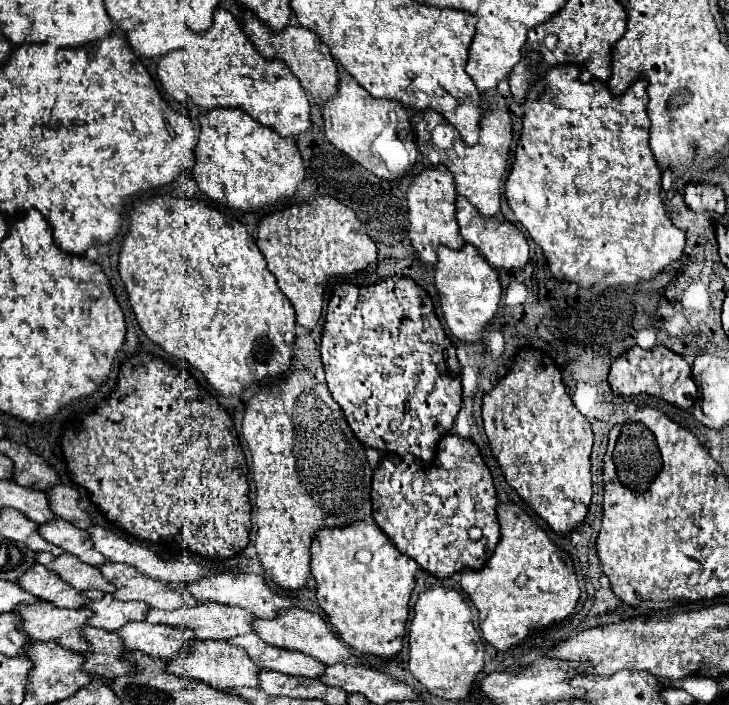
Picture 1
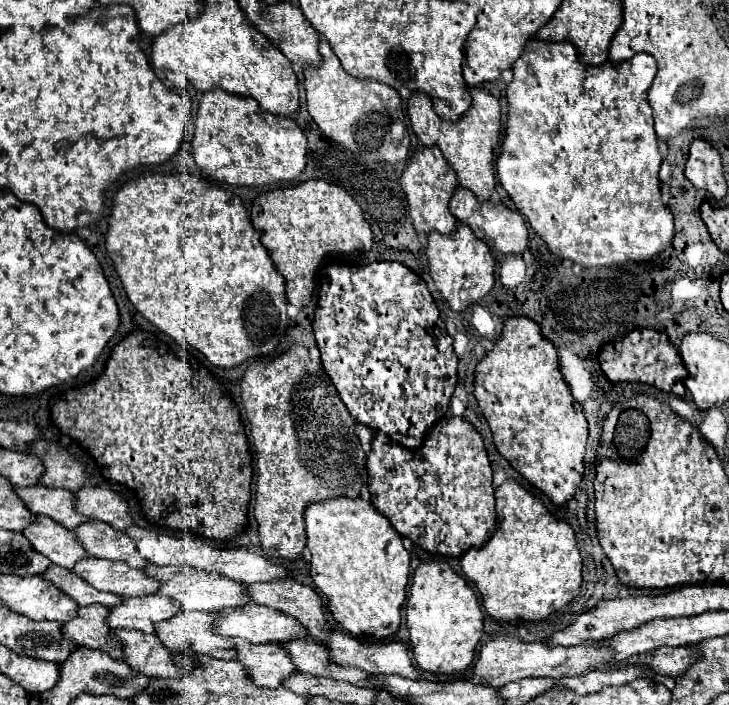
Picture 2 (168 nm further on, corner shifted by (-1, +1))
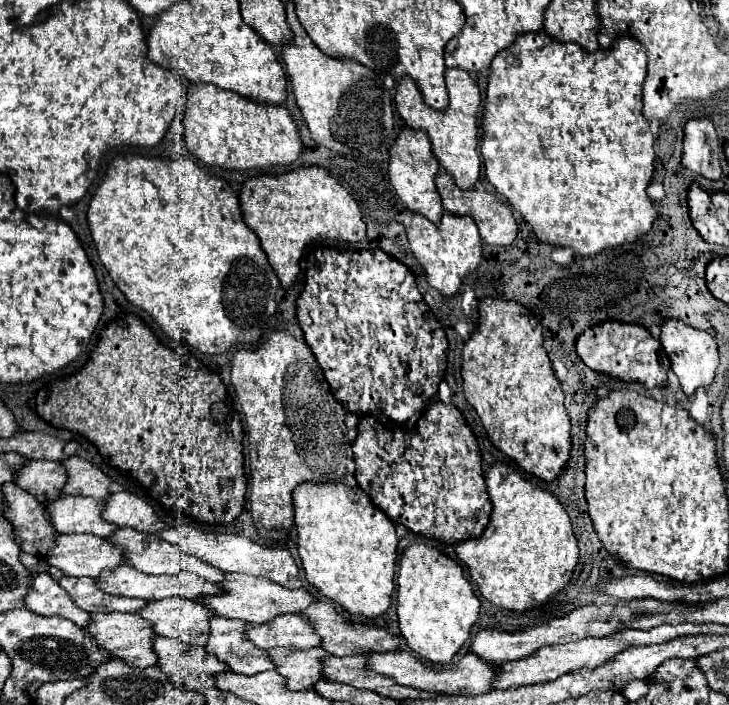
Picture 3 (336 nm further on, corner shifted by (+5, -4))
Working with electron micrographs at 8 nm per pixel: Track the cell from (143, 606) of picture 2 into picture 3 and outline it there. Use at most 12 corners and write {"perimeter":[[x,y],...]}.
{"perimeter":[[150,600],[136,614],[158,636],[204,646],[212,614],[198,600]]}

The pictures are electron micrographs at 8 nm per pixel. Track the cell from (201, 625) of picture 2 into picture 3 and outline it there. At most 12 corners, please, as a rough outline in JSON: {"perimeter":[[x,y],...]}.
{"perimeter":[[212,618],[206,650],[236,674],[272,670],[244,620]]}

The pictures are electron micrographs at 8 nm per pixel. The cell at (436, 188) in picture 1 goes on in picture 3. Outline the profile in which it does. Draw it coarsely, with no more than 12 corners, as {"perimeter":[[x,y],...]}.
{"perimeter":[[402,130],[390,148],[390,184],[412,214],[444,212],[440,164],[426,132]]}

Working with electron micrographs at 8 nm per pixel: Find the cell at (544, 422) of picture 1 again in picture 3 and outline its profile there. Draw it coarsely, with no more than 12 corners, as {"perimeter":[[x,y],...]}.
{"perimeter":[[488,298],[468,404],[524,472],[558,478],[572,424],[538,320]]}

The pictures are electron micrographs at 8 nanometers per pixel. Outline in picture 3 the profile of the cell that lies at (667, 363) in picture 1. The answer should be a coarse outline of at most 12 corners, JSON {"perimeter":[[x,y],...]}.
{"perimeter":[[592,326],[576,352],[598,374],[666,388],[670,358],[642,326]]}

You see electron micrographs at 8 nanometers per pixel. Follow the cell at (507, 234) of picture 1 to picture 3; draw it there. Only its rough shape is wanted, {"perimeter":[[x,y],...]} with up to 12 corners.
{"perimeter":[[436,176],[444,210],[470,216],[486,244],[510,246],[512,210],[486,190]]}

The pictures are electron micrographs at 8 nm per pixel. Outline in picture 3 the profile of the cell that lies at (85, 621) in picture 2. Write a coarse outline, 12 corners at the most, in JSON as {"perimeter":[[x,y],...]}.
{"perimeter":[[90,614],[84,628],[110,656],[130,666],[156,662],[148,620]]}

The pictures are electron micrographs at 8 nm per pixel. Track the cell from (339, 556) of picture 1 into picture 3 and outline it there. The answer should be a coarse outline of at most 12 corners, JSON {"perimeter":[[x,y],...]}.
{"perimeter":[[360,488],[294,490],[306,580],[382,616],[398,538]]}

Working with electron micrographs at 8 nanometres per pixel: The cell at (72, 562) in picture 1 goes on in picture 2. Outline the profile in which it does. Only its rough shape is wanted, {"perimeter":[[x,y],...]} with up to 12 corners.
{"perimeter":[[82,559],[78,571],[98,591],[150,595],[160,581],[122,561]]}

